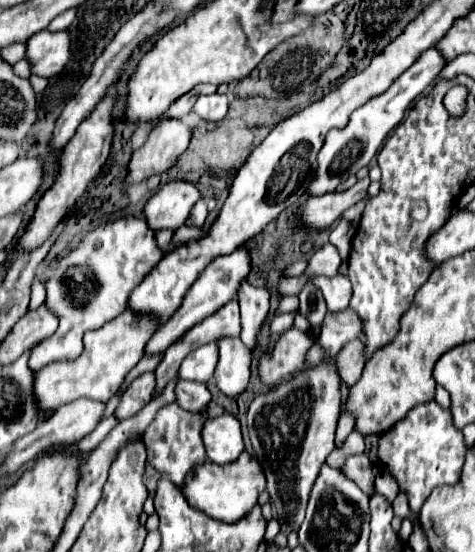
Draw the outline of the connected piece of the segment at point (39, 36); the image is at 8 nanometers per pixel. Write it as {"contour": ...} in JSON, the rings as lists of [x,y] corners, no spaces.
{"contour":[[[38,31],[26,41],[26,57],[34,61],[32,73],[54,77],[66,69],[72,59],[72,39],[66,31]]]}

